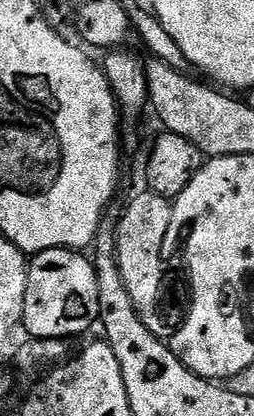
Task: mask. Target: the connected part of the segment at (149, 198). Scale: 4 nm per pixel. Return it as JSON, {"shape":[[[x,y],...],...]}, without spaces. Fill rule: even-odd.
{"shape":[[[151,191],[143,192],[139,197],[132,198],[130,206],[120,213],[116,230],[120,275],[124,275],[124,287],[128,287],[128,295],[132,295],[132,303],[144,327],[148,327],[152,335],[166,339],[171,336],[172,329],[162,322],[158,314],[158,300],[162,297],[162,248],[168,245],[166,236],[172,223],[174,206],[171,198]]]}

